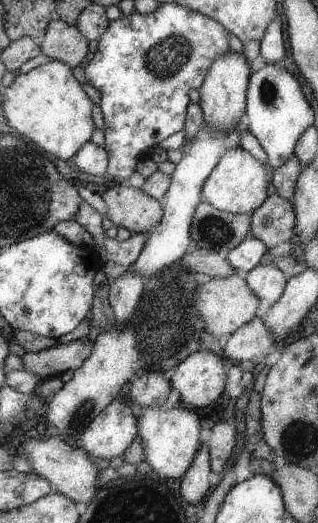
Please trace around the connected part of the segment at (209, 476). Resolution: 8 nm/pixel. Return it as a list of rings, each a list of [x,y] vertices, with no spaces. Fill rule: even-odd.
[[[208,444],[200,448],[198,456],[194,458],[194,464],[184,474],[182,482],[182,500],[188,504],[202,504],[206,500],[206,492],[210,490],[210,484],[214,480],[212,468],[210,468],[210,452]]]

